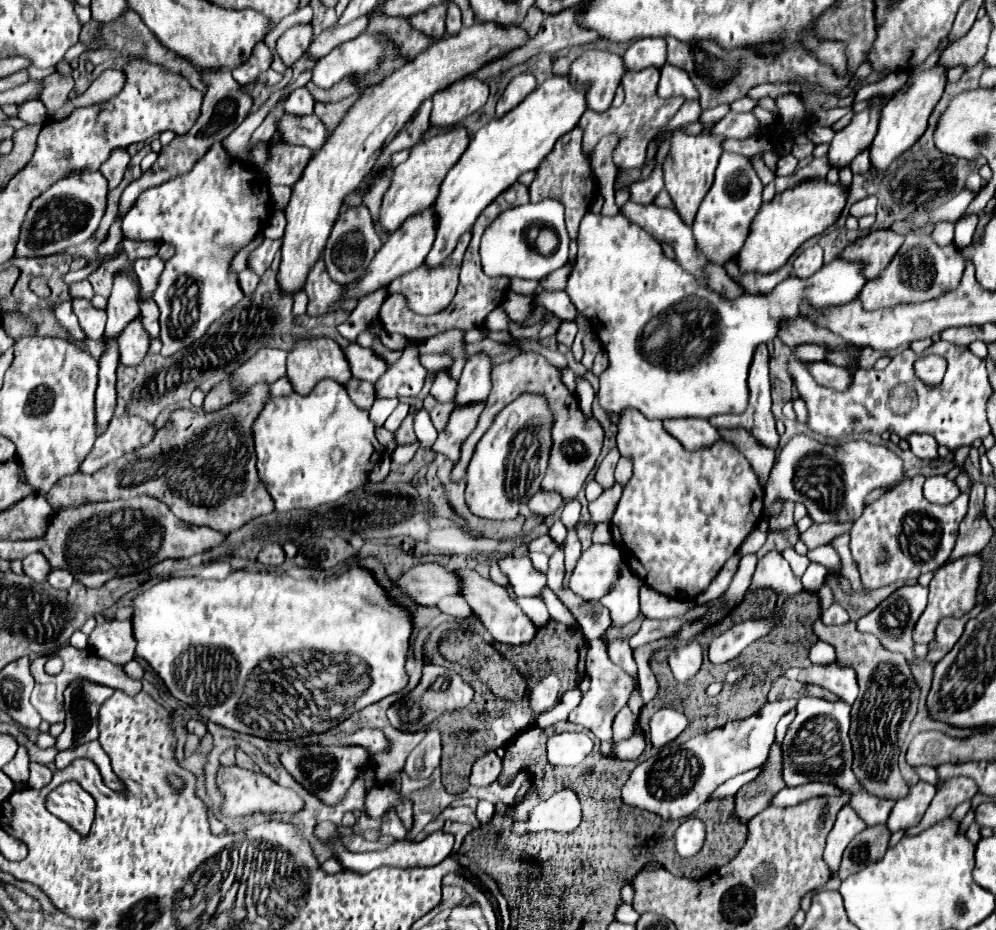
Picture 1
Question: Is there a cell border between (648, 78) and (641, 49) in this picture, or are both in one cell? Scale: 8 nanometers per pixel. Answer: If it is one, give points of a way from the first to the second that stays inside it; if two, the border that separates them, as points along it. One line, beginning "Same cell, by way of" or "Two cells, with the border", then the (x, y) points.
Two cells, with the border (627, 71), (638, 71), (649, 67), (656, 67), (661, 69)

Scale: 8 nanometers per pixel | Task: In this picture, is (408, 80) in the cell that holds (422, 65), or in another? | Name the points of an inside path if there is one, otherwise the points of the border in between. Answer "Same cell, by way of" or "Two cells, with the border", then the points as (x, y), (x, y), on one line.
Same cell, by way of (418, 74)

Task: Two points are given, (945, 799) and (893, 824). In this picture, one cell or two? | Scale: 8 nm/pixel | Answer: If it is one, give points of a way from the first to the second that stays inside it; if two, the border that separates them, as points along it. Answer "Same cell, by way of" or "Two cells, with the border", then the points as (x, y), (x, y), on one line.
Two cells, with the border (905, 831), (917, 826), (922, 821), (930, 802), (935, 799), (938, 786)

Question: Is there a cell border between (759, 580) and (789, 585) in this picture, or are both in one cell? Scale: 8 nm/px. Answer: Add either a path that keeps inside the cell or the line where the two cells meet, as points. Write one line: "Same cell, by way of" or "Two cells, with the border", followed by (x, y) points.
Same cell, by way of (774, 578)

